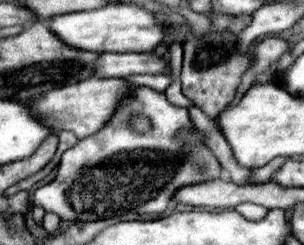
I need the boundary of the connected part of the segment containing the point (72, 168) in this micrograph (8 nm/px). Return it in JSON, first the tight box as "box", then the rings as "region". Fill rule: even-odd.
{"box":[34,86,222,222],"region":[[[136,86],[130,90],[130,94],[120,98],[120,106],[100,132],[80,140],[76,146],[68,148],[62,154],[58,176],[50,184],[40,186],[34,192],[34,204],[40,204],[46,212],[54,212],[68,222],[92,222],[100,218],[112,218],[124,212],[162,214],[168,208],[168,198],[172,198],[178,188],[202,182],[200,172],[196,172],[196,168],[200,168],[200,160],[208,164],[208,178],[220,178],[222,174],[220,164],[216,164],[216,156],[208,148],[180,148],[180,144],[176,144],[176,132],[190,126],[192,122],[186,108],[168,104],[164,92]],[[134,114],[144,114],[150,118],[152,130],[148,132],[148,136],[134,134],[128,128],[128,118]],[[78,176],[80,208],[74,208],[68,200],[68,190],[78,180]]]}

